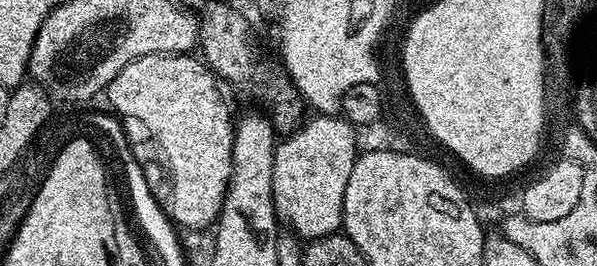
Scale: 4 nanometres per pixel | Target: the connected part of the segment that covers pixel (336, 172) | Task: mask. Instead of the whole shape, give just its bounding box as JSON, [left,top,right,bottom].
[274,115,358,242]

